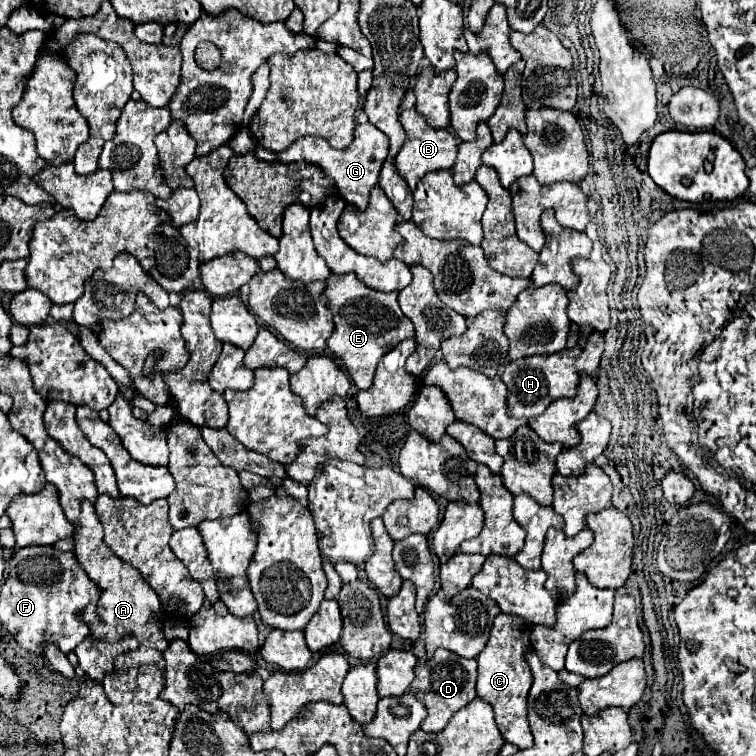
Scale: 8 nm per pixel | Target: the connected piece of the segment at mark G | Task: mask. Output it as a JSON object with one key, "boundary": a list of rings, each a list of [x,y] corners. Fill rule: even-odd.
{"boundary":[[[363,123],[363,125],[357,125],[355,129],[355,139],[353,143],[347,147],[347,149],[333,149],[323,137],[313,137],[313,135],[307,135],[307,137],[301,137],[297,139],[289,149],[285,149],[283,153],[279,153],[279,161],[281,163],[293,163],[293,161],[299,161],[299,159],[305,159],[309,163],[315,163],[319,165],[325,175],[329,175],[331,179],[335,179],[337,183],[337,191],[341,195],[341,199],[345,199],[347,203],[353,203],[357,205],[357,209],[365,209],[367,203],[369,203],[369,191],[377,185],[379,181],[379,171],[381,171],[381,165],[385,161],[389,153],[389,145],[387,145],[387,135],[381,133],[375,125],[371,123]]]}

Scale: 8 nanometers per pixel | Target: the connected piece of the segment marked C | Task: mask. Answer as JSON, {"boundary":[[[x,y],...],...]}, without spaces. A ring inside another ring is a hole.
{"boundary":[[[499,613],[487,647],[479,653],[479,677],[477,677],[477,695],[485,699],[495,711],[495,723],[505,737],[507,743],[513,743],[519,749],[527,749],[533,745],[533,735],[529,731],[527,721],[527,695],[531,687],[531,671],[525,661],[525,653],[529,647],[529,623],[515,615]]]}

